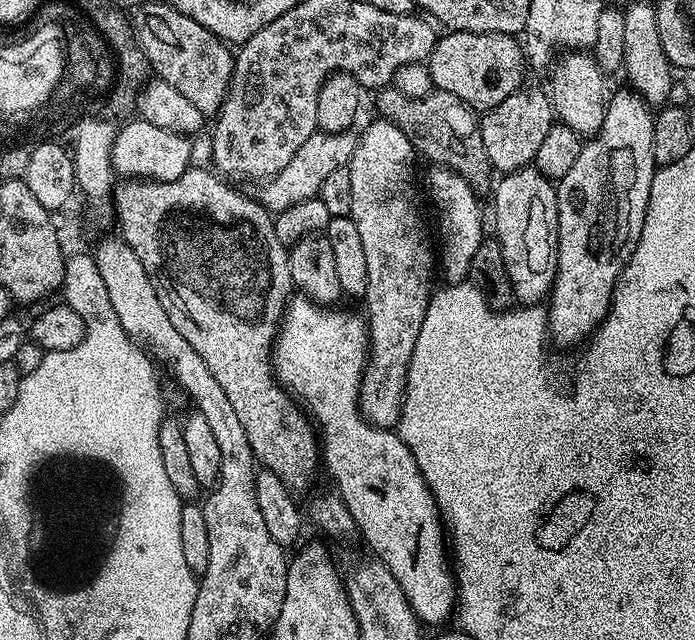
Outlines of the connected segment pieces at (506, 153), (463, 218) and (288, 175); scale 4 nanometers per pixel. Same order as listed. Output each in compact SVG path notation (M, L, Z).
M521 86L514 94L510 94L510 98L506 98L506 102L498 102L498 106L487 109L479 117L479 121L482 146L486 146L486 154L490 158L493 169L500 174L517 172L520 168L529 167L535 161L542 141L546 139L546 134L554 122L552 102L547 91L539 92L536 88Z
M439 166L431 169L428 176L428 192L440 211L440 240L438 236L438 260L444 263L444 272L452 282L468 280L470 258L474 258L474 250L486 238L484 232L484 216L480 213L480 200L475 188L464 177L451 168Z
M318 130L310 138L306 138L306 142L302 142L302 146L298 146L298 154L294 154L290 158L290 162L286 162L286 166L282 166L282 170L278 170L265 179L268 181L261 186L260 193L258 193L261 206L275 214L294 206L294 202L319 197L320 187L322 182L326 182L326 177L335 168L345 167L352 159L357 142L357 137L352 135L351 131L322 132Z

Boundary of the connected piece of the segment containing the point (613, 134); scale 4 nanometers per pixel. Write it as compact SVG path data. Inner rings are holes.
M625 90L607 101L602 126L596 135L585 139L580 146L578 162L556 184L558 206L558 234L556 235L556 281L552 284L548 313L547 335L556 344L576 344L587 341L608 314L612 292L620 280L624 267L638 246L642 222L650 202L650 186L658 167L654 158L654 112L636 92Z

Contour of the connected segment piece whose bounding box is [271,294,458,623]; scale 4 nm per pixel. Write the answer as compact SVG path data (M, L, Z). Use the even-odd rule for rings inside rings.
M303 294L293 295L288 307L284 310L284 318L278 325L276 343L272 350L272 371L281 385L299 401L305 413L318 425L318 440L322 445L323 467L325 469L328 467L328 472L332 475L333 482L336 483L334 492L340 496L345 508L350 510L350 514L353 515L359 535L361 537L364 535L365 542L372 547L371 555L379 560L380 563L385 564L390 570L390 574L394 574L394 578L398 582L398 586L402 586L402 594L406 594L417 620L425 623L427 621L440 622L446 619L451 612L453 615L454 609L458 604L454 568L450 563L449 553L446 551L446 529L441 521L436 500L432 497L428 483L424 480L422 470L418 470L418 462L414 458L414 454L410 454L410 450L401 442L399 435L395 431L386 428L375 428L360 415L358 397L360 395L360 375L364 373L364 365L368 363L368 325L363 315L355 316L352 312L339 312L340 310L336 306L321 306L315 300L310 300Z

